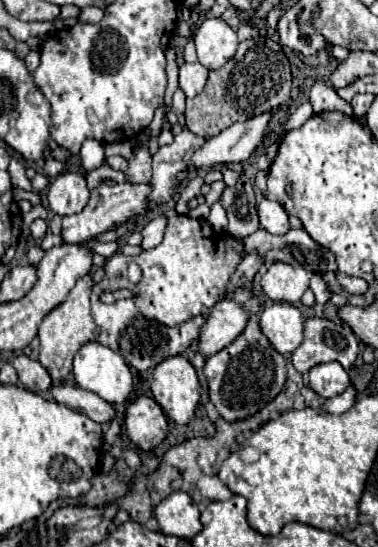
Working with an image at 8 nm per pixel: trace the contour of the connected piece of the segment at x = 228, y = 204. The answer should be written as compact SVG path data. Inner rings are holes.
M240 174L236 186L222 192L220 204L228 214L228 232L232 236L248 236L260 228L254 190L244 174Z

